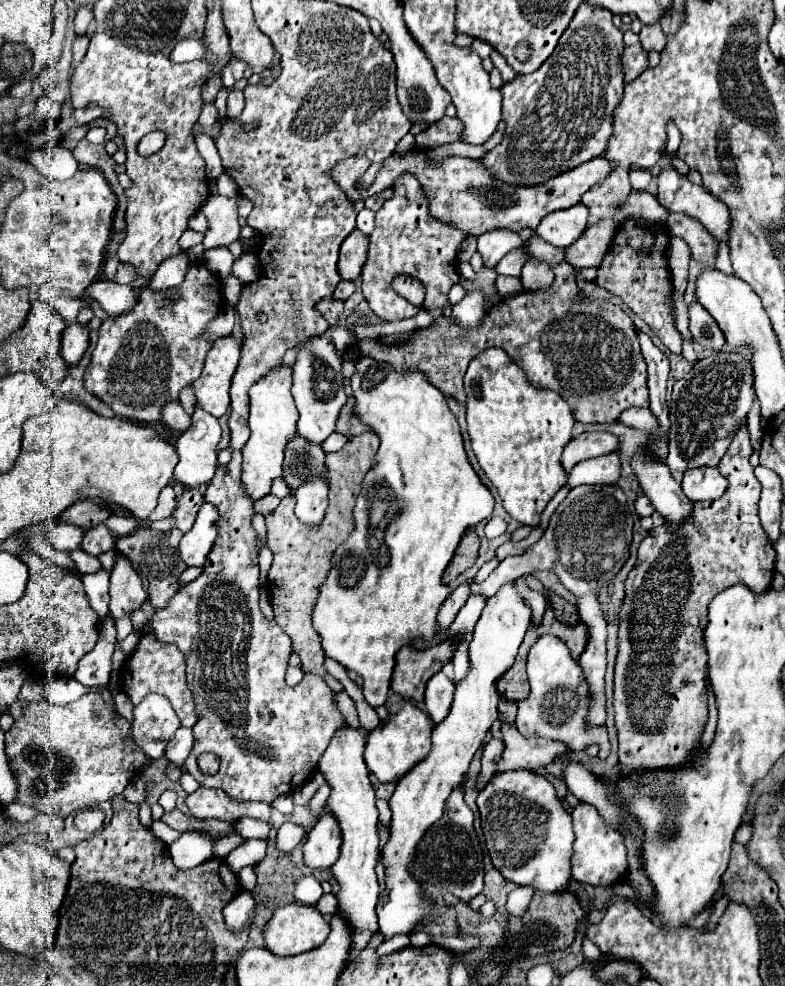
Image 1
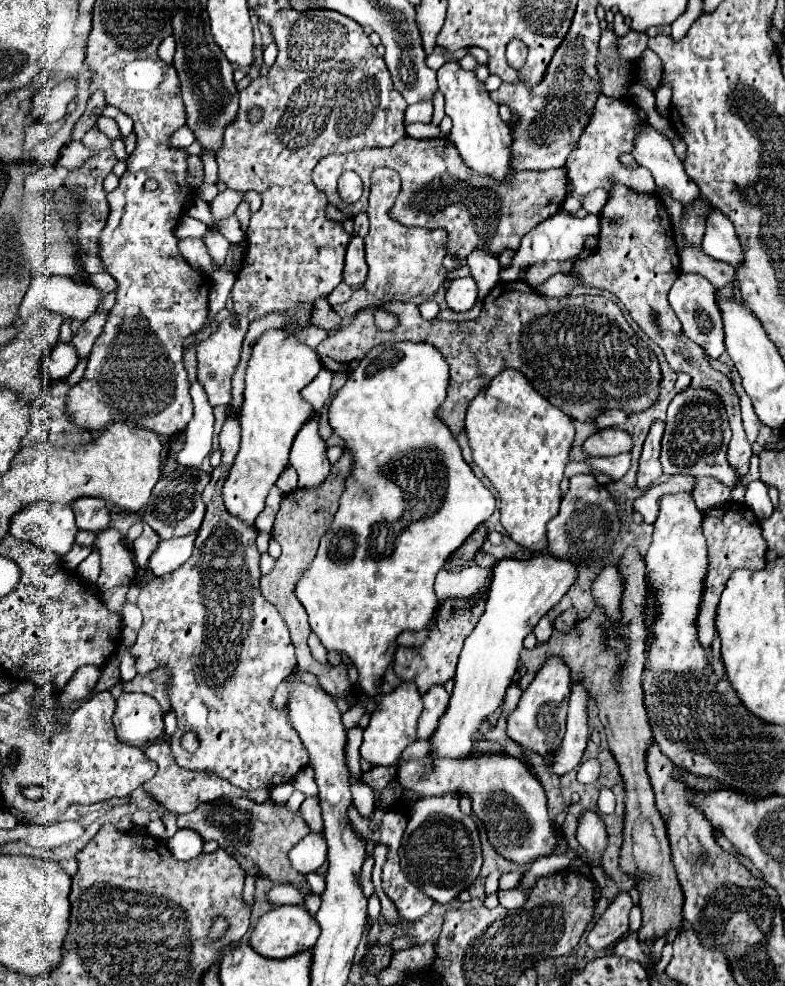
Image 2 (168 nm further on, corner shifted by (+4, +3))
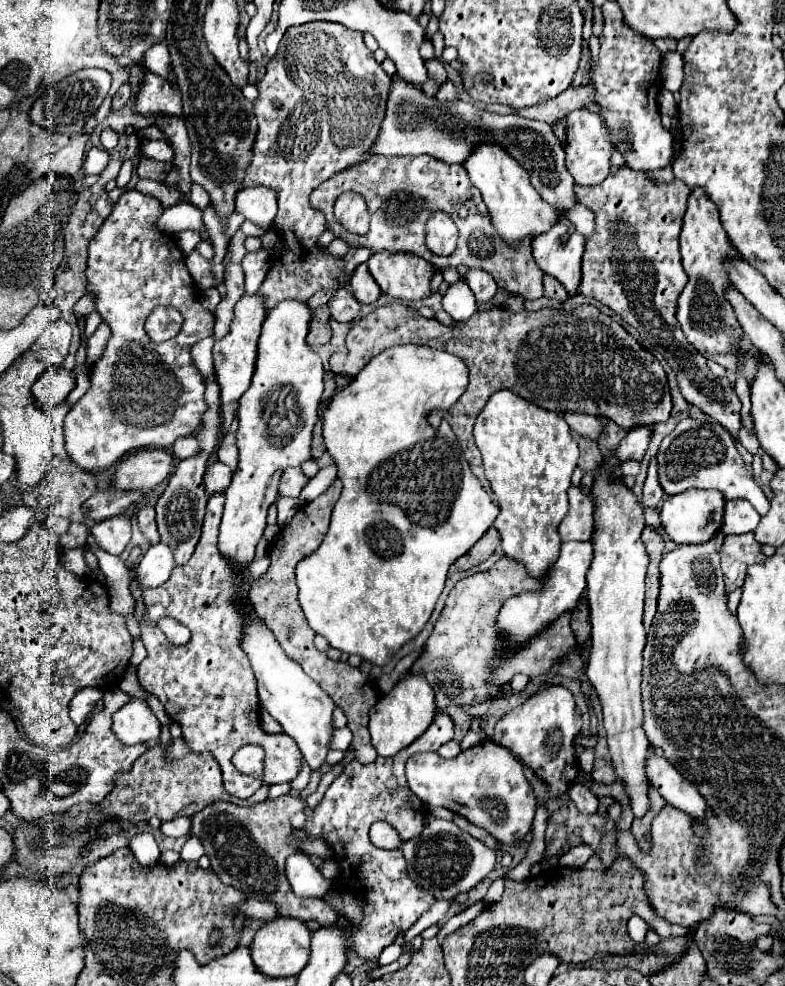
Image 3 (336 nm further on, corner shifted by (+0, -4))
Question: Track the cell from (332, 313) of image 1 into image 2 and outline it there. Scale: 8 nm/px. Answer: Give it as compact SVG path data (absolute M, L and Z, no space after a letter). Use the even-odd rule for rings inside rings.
M325 298L315 300L315 308L311 314L311 324L323 330L337 330L339 328L341 318L335 314L335 310L331 308L331 304Z

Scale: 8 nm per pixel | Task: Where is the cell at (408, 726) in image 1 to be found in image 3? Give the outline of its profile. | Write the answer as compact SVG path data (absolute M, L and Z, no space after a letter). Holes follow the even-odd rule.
M407 675L407 679L399 681L389 695L381 697L379 703L369 713L369 731L371 731L371 745L381 757L393 757L401 749L409 747L423 731L431 725L437 707L433 701L433 689L423 679L423 675Z

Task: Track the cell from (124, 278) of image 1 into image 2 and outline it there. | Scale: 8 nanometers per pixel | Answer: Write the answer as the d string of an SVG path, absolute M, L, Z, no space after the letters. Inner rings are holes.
M107 272L91 274L91 276L87 276L87 282L93 284L93 288L97 288L101 292L113 292L115 290L115 280L111 280L111 276L107 276Z

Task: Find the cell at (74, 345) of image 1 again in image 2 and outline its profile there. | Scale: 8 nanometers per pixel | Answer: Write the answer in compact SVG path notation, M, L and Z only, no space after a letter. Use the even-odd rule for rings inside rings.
M57 344L53 354L43 364L43 376L49 382L59 382L59 380L67 378L73 372L77 362L79 360L77 360L75 348L71 344Z

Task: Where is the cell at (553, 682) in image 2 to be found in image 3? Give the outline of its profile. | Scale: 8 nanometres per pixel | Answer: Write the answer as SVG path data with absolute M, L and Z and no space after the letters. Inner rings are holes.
M553 685L535 693L511 713L505 713L495 725L493 741L505 745L519 759L523 759L537 773L537 777L541 777L551 787L551 795L563 795L579 771L573 751L573 739L579 729L581 715L577 715L577 705L571 691L561 685Z

